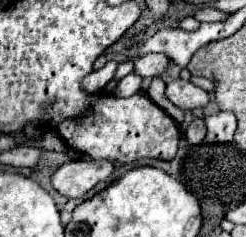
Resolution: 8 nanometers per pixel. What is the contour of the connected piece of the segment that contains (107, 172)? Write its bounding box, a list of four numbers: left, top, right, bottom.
[52,159,114,199]

